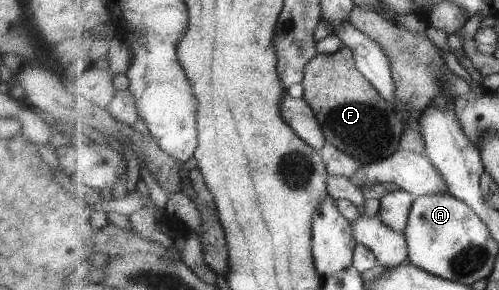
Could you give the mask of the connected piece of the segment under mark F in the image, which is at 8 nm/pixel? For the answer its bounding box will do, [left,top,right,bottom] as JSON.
[304,44,408,166]

